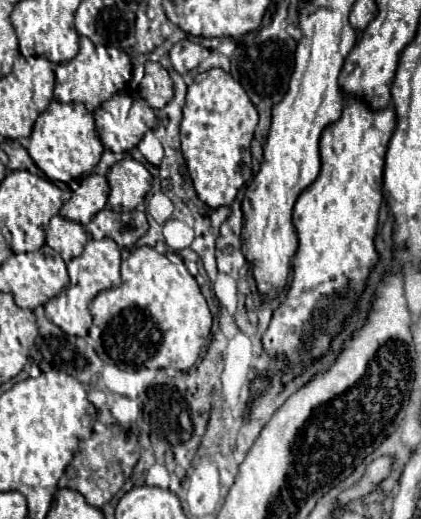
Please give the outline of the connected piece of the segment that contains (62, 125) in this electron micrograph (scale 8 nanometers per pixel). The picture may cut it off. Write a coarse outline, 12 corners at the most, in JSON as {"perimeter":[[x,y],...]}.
{"perimeter":[[53,100],[29,156],[62,191],[103,154],[93,114]]}

